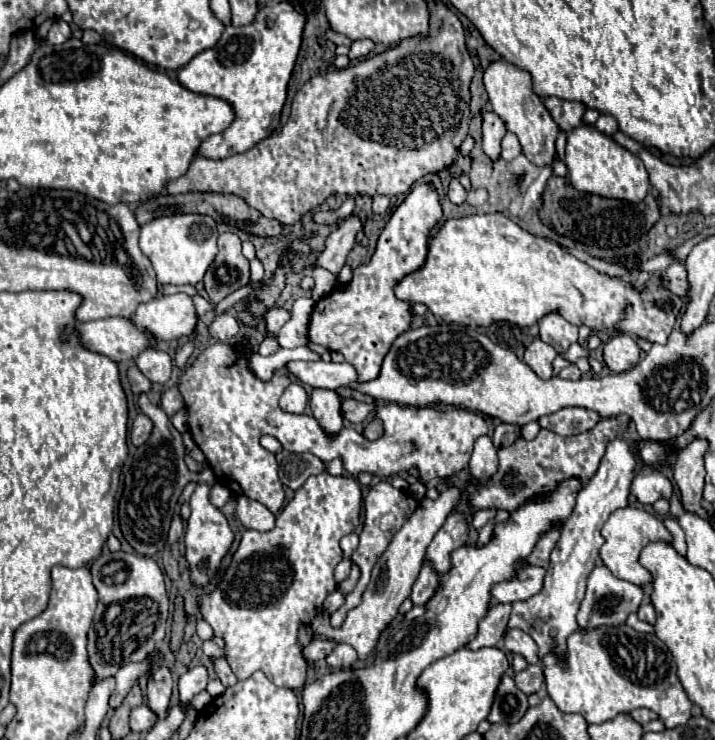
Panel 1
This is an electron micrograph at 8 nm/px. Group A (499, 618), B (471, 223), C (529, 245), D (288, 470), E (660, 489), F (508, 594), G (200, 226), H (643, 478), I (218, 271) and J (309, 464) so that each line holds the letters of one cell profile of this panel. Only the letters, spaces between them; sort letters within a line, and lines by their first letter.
A
B C
D J
E H
F
G
I

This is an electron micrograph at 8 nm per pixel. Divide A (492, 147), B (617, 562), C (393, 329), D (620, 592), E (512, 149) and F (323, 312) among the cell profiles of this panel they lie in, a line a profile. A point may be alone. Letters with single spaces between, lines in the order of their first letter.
A
B
C F
D
E

